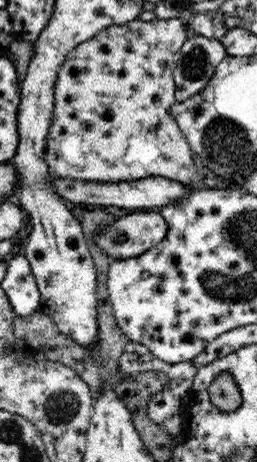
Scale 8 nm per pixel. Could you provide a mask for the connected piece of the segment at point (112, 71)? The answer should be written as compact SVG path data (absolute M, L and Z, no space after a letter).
M181 18L154 19L152 21L131 20L121 25L108 26L98 34L89 38L86 42L80 43L66 54L64 62L60 65L58 76L54 86L54 116L47 137L46 151L44 158L50 173L60 178L71 178L82 182L134 182L148 176L160 176L173 181L181 182L185 186L197 186L203 179L204 174L200 167L196 166L195 156L192 153L188 140L184 137L182 129L171 114L175 100L176 86L174 83L173 70L176 64L176 55L181 46L191 35L191 29Z

